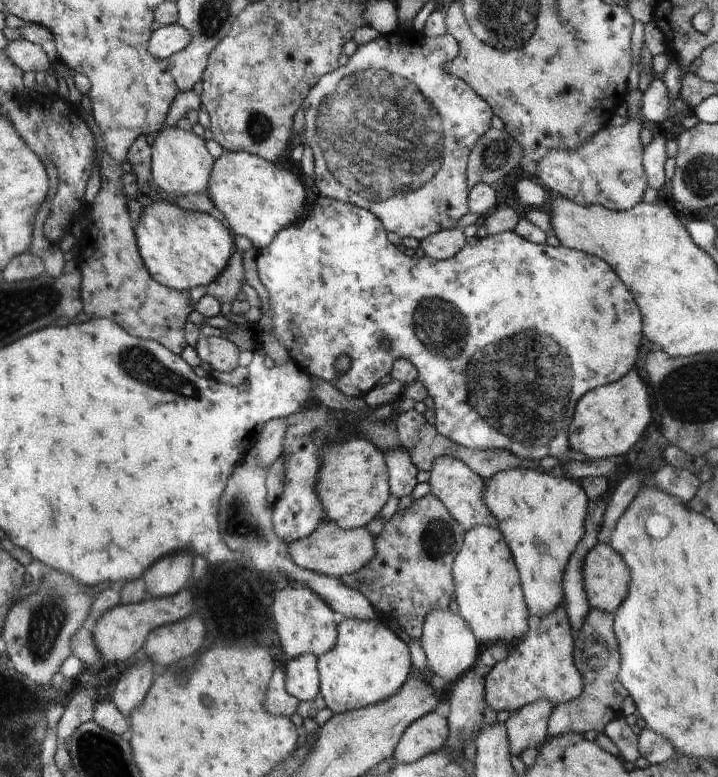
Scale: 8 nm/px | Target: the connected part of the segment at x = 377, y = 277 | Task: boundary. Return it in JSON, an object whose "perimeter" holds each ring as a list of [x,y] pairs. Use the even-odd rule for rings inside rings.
{"perimeter":[[[319,196],[310,215],[300,218],[277,232],[274,240],[266,248],[258,251],[255,261],[260,282],[266,288],[269,298],[269,323],[263,327],[260,326],[260,321],[257,323],[252,351],[257,350],[266,358],[267,348],[262,347],[260,336],[270,334],[288,351],[289,358],[294,360],[309,376],[333,384],[342,394],[352,398],[364,398],[378,385],[378,380],[390,374],[395,360],[406,359],[414,365],[418,381],[432,396],[436,417],[434,426],[444,438],[471,449],[504,449],[518,458],[535,462],[539,462],[544,456],[554,456],[562,461],[559,466],[563,467],[565,474],[578,483],[588,476],[599,476],[607,480],[610,474],[616,472],[615,464],[606,459],[600,459],[596,464],[563,461],[566,452],[570,450],[568,429],[578,398],[582,398],[592,388],[598,388],[602,384],[610,384],[622,378],[635,368],[638,348],[642,342],[640,310],[636,302],[632,300],[632,295],[626,285],[622,281],[616,284],[616,272],[601,258],[562,244],[557,247],[548,243],[534,244],[525,238],[520,238],[514,231],[489,234],[485,239],[478,239],[475,244],[466,243],[449,259],[433,259],[422,253],[409,257],[403,253],[402,247],[388,241],[384,225],[369,210]],[[340,356],[348,356],[351,360],[350,368],[343,374],[337,372],[334,367]]]}

